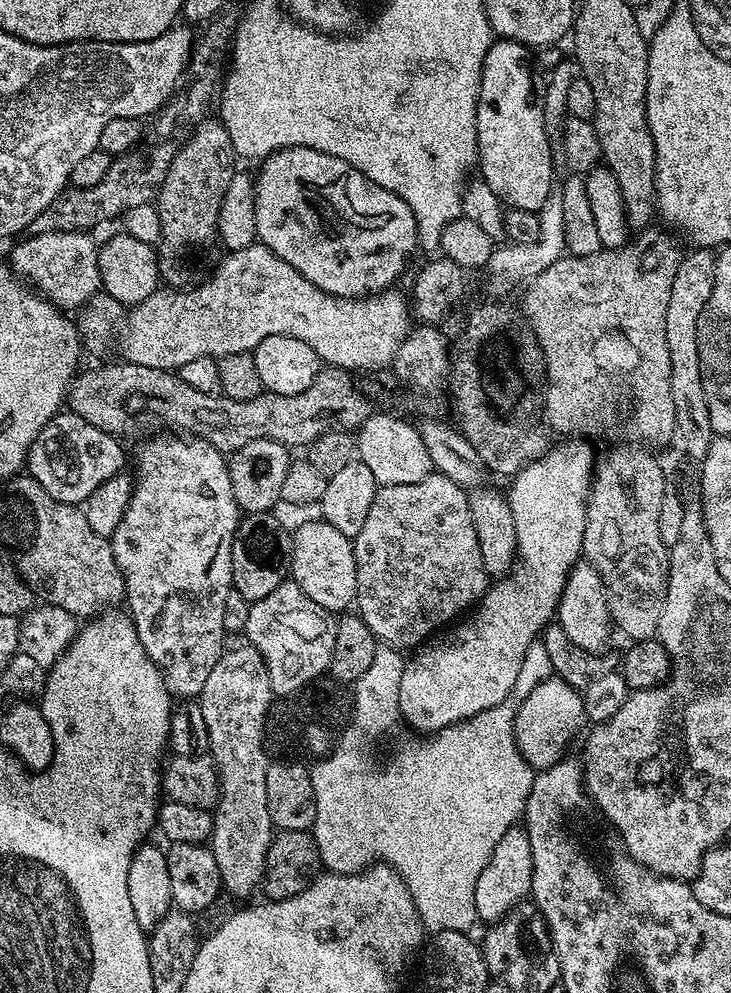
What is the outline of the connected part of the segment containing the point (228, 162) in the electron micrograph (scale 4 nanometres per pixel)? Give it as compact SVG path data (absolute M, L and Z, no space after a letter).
M206 118L192 131L192 136L178 150L174 162L170 162L168 173L158 185L158 199L155 206L161 216L160 243L155 245L159 279L165 285L181 290L204 283L210 275L214 259L212 255L218 248L218 218L226 190L232 181L232 175L238 170L238 157L230 142L226 126L218 118Z

